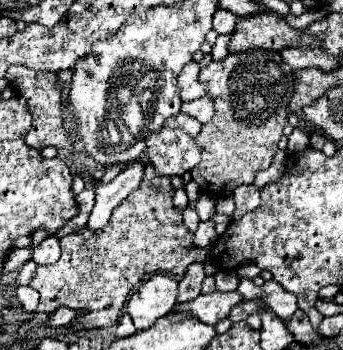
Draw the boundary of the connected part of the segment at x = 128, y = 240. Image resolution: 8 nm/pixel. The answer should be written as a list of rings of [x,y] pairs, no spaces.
[[[147,168],[143,184],[131,192],[111,214],[109,224],[101,232],[89,232],[85,226],[83,230],[63,236],[61,238],[61,258],[51,266],[37,266],[35,276],[31,280],[31,288],[35,288],[41,294],[37,312],[53,312],[59,306],[67,306],[73,310],[83,310],[85,316],[71,322],[68,329],[72,332],[83,332],[91,328],[113,326],[125,302],[129,300],[133,288],[139,288],[145,284],[145,280],[153,278],[157,272],[165,272],[171,276],[183,276],[193,262],[205,262],[209,256],[209,250],[197,248],[193,244],[193,234],[183,224],[183,214],[179,208],[173,206],[173,186],[169,176],[159,176],[155,168]]]

